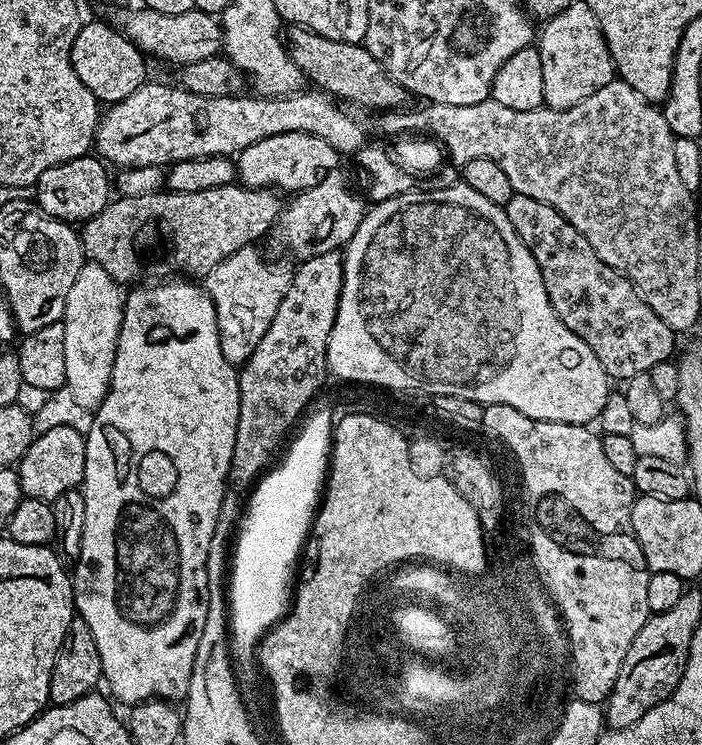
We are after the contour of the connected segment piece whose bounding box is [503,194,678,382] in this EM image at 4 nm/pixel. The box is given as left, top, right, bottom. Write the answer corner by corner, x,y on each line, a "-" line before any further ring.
514,194
503,209
510,218
510,226
514,226
518,238
526,250
530,250
534,262
538,262
546,294
558,318
571,332
578,334
578,338
582,338
590,350
594,350
594,358
598,358
609,378
626,382
634,374
656,370
659,364
671,358
678,340
677,333
666,326
666,322
662,322
662,318
658,318
650,306
646,306
635,284
631,284
618,270
606,266
606,262
594,254
594,246
590,246
590,242
586,242
586,238
582,238
582,234
578,234
578,230
574,230
574,226
570,226
570,222
566,222
558,210
554,210
554,206
546,206
546,202
538,202
538,198
526,198
526,194

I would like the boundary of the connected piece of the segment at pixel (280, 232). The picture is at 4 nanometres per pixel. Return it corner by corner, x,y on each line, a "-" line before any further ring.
344,170
327,172
317,184
295,193
289,200
292,201
281,207
280,217
273,224
266,244
276,252
297,256
300,262
343,249
364,221
366,204
356,197
354,189
348,188
348,176

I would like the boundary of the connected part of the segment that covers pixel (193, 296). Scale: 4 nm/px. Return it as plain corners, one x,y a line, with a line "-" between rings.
168,278
163,282
133,287
124,297
124,317
118,334
112,381
106,398
100,407
95,409
92,425
86,433
84,442
86,470
82,491
86,504
86,526
82,526
82,546
79,556
74,560
76,572
74,568
71,573
74,608
79,619
84,620
86,626
90,626
90,634
94,634
94,644
98,646
98,654
102,662
103,683
105,685
108,683
107,691
117,701
120,699
125,706
154,699
180,702
188,695
194,662
198,654
198,642
206,626
210,567
208,551
210,542
214,538
214,530
221,523
220,507
224,504
224,484
226,488
229,483
228,471
234,454
239,405
240,377
237,369
226,358
226,354
222,354
216,307
203,287
188,278

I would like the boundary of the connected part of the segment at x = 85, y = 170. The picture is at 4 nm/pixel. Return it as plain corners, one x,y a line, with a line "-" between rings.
92,154
50,166
50,170
43,172
34,185
34,200
39,211
65,222
83,222
94,218
110,203
111,192
114,192
113,185
112,188
108,185
107,170
105,161

